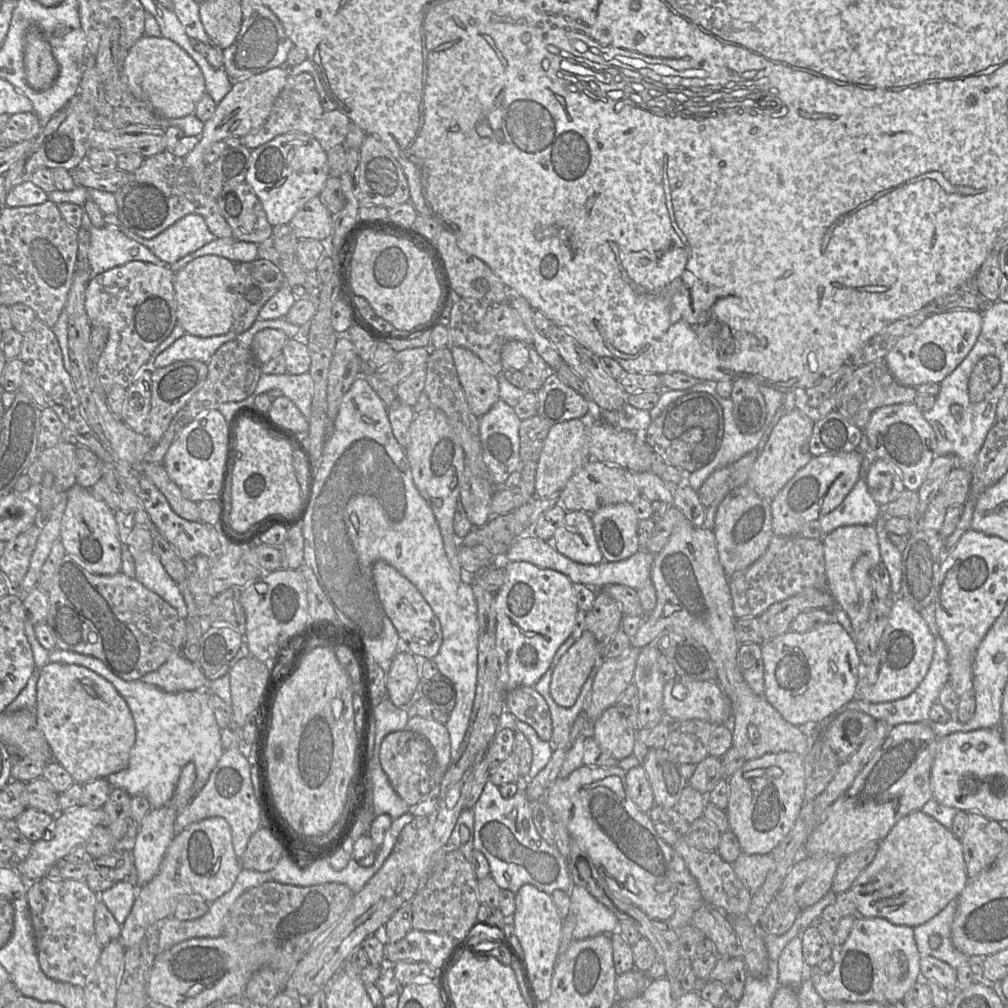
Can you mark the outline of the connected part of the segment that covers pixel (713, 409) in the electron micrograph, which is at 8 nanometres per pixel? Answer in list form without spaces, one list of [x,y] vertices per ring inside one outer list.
[[[706,392],[689,393],[671,402],[643,433],[645,441],[664,461],[688,473],[699,470],[714,459],[723,435],[723,409]]]

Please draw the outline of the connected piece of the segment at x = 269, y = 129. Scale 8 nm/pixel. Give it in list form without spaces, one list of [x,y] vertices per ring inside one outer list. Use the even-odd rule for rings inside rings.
[[[302,73],[288,76],[266,122],[256,131],[239,138],[241,145],[254,150],[279,135],[299,131],[313,136],[327,152],[344,143],[350,123],[351,120],[340,110],[327,111],[323,108],[313,76]]]

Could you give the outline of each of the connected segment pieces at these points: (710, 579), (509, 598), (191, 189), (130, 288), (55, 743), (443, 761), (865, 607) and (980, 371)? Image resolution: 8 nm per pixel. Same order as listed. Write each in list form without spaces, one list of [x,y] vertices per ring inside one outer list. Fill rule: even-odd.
[[[683,520],[674,529],[668,543],[655,555],[651,569],[651,580],[656,590],[657,603],[651,613],[643,617],[643,622],[635,636],[631,638],[631,646],[644,648],[654,644],[663,632],[684,633],[691,636],[706,648],[717,669],[717,682],[729,699],[732,707],[730,726],[733,732],[733,747],[748,761],[768,753],[795,752],[804,757],[811,748],[810,732],[807,728],[795,726],[787,722],[782,715],[765,699],[755,694],[745,681],[737,663],[740,643],[735,634],[736,617],[733,611],[733,599],[727,576],[720,562],[713,530],[698,528],[688,520]]]
[[[460,545],[459,559],[466,575],[491,567],[504,568],[504,583],[495,594],[499,680],[505,692],[521,686],[533,687],[549,669],[560,646],[572,635],[579,611],[573,583],[558,571],[493,556],[483,545]]]
[[[163,151],[144,159],[142,165],[128,173],[128,181],[114,197],[117,203],[116,216],[121,224],[136,235],[151,239],[165,231],[175,222],[189,214],[198,214],[205,220],[209,231],[216,238],[232,238],[232,229],[221,215],[216,199],[205,196],[193,182],[184,163],[170,151]]]
[[[133,261],[123,266],[107,270],[101,274],[94,275],[90,278],[85,290],[85,310],[88,319],[92,327],[104,326],[108,329],[109,332],[105,348],[96,362],[98,378],[106,395],[110,391],[110,389],[116,385],[127,389],[133,383],[134,379],[138,376],[140,371],[143,368],[147,367],[149,361],[151,360],[152,353],[157,348],[157,346],[161,344],[171,334],[175,325],[177,324],[177,305],[173,286],[174,274],[175,273],[170,269],[170,267],[167,266],[158,266],[152,263],[144,263],[142,261]]]
[[[48,662],[40,669],[37,683],[37,723],[56,760],[73,778],[83,785],[125,769],[135,743],[135,724],[128,705],[111,683],[83,666]]]
[[[417,715],[408,720],[404,730],[423,736],[433,748],[438,765],[446,772],[451,764],[450,735],[446,726]]]
[[[874,525],[843,526],[825,535],[822,539],[828,591],[835,599],[836,606],[848,615],[853,638],[865,628],[874,599],[871,571],[881,560],[878,536]]]
[[[987,355],[974,366],[969,382],[968,394],[973,403],[979,403],[993,390],[1001,378],[1000,362],[997,357]]]

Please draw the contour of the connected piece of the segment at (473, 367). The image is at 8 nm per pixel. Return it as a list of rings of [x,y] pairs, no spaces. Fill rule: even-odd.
[[[456,346],[451,351],[468,404],[481,417],[500,399],[497,376],[471,350]]]

